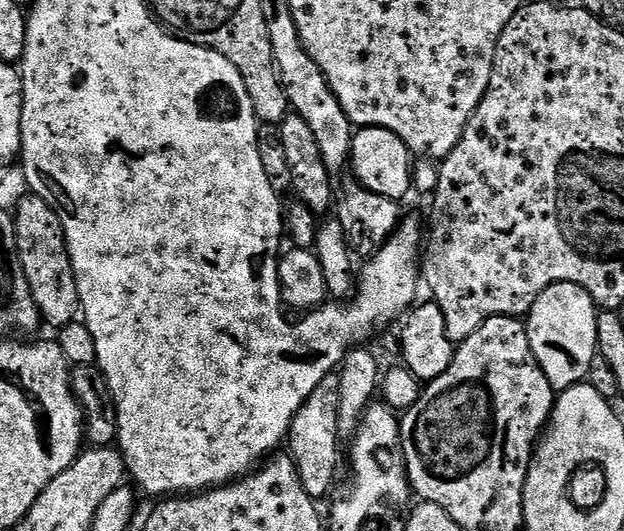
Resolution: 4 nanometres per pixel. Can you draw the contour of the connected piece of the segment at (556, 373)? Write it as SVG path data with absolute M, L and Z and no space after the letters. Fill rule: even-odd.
M553 284L533 304L527 314L533 356L555 390L573 390L586 379L598 359L597 318L599 309L591 294L577 284Z

